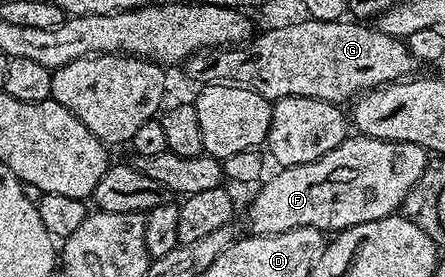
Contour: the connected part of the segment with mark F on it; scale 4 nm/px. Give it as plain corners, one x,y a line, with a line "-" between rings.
362,134
348,135
347,139
341,142
341,146
329,150
329,154
317,158
317,162
279,168
276,176
268,175
258,185
259,193
251,200
250,231
256,236
268,236
294,228
318,228
324,234
334,234
361,222
373,222
398,213
403,199
425,170
428,159
427,149
413,142
382,140

